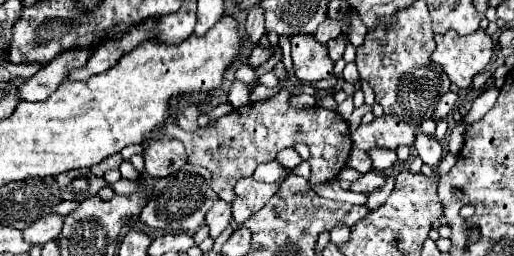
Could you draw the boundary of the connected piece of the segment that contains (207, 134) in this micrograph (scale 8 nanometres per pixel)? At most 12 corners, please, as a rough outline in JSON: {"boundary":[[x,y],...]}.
{"boundary":[[279,93],[197,133],[165,123],[189,163],[233,185],[297,141],[311,151],[311,183],[337,179],[353,147],[339,113]]}

